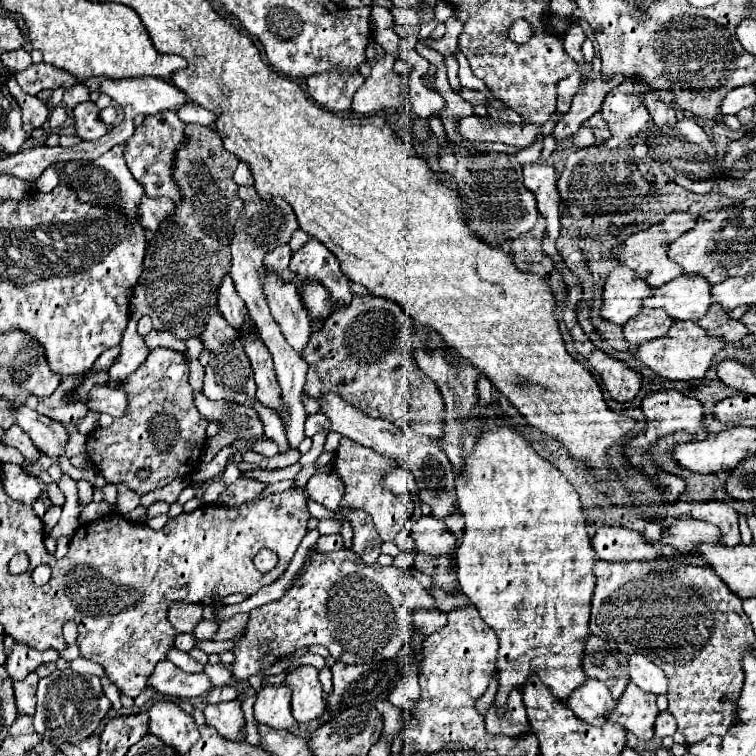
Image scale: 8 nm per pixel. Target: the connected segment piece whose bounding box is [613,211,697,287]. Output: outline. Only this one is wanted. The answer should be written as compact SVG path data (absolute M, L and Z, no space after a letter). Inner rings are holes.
M673 211L673 213L667 215L665 221L627 237L627 241L621 243L621 245L615 245L613 257L617 257L623 265L633 269L651 287L659 287L667 281L673 281L681 273L679 273L679 265L675 265L675 261L671 261L667 257L667 245L671 245L671 241L675 241L675 237L681 237L683 233L687 233L687 229L691 229L691 225L695 221L697 221L697 217L691 211Z

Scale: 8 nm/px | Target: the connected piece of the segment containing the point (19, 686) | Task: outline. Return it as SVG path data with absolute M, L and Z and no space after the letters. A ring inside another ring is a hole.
M29 673L23 681L15 681L15 699L17 699L17 709L19 713L33 715L35 713L35 691L37 691L37 673Z

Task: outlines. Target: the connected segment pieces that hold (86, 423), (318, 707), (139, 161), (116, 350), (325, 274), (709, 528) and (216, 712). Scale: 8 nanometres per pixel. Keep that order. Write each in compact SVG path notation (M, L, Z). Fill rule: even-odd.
M89 411L89 413L87 413L87 417L85 417L83 421L77 421L77 423L75 423L75 429L77 429L79 433L87 435L87 433L91 433L91 431L97 427L97 419L99 419L99 415Z
M303 665L291 671L285 679L285 683L291 687L291 711L295 721L313 721L319 719L325 711L323 705L323 689L319 683L319 673L315 667Z
M163 111L157 115L147 115L143 125L135 129L133 137L125 143L125 161L133 177L145 187L147 197L171 197L177 205L181 201L181 189L177 189L173 179L175 169L175 153L177 145L183 143L185 137L185 123L177 117L175 111Z
M120 346L112 347L107 351L103 352L93 364L92 371L106 371L113 364L114 359L120 353Z
M311 237L301 249L297 249L289 265L289 269L297 273L299 281L303 281L303 277L323 281L331 291L331 301L335 305L347 305L351 301L351 281L343 275L339 259L317 239Z
M685 519L685 521L675 521L669 527L669 533L661 537L661 543L673 545L679 551L693 551L697 545L703 543L721 543L719 541L721 533L715 525L705 523L705 521L695 521L695 519Z
M223 701L223 703L207 703L203 707L205 723L215 727L219 735L225 739L241 739L241 725L245 723L241 713L241 701Z

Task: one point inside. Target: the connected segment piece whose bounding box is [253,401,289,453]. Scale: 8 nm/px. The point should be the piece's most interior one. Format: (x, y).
(274, 430)

